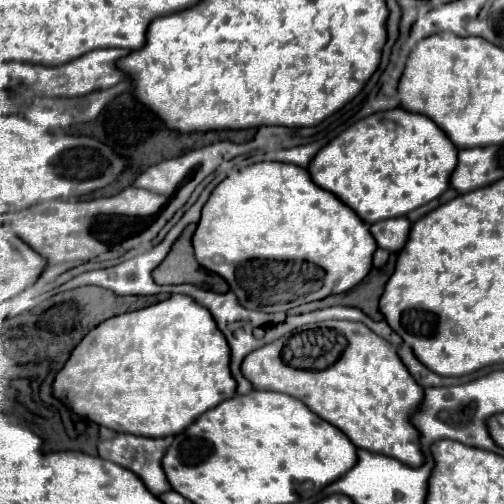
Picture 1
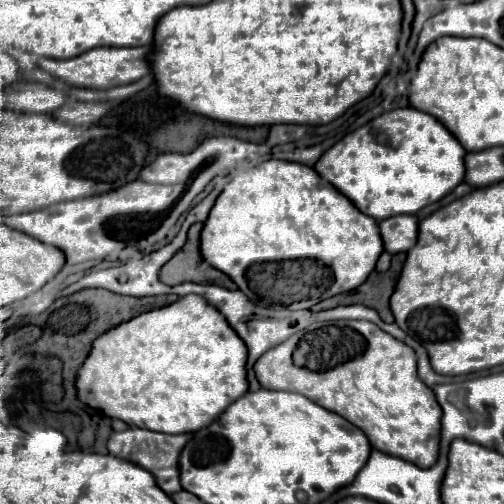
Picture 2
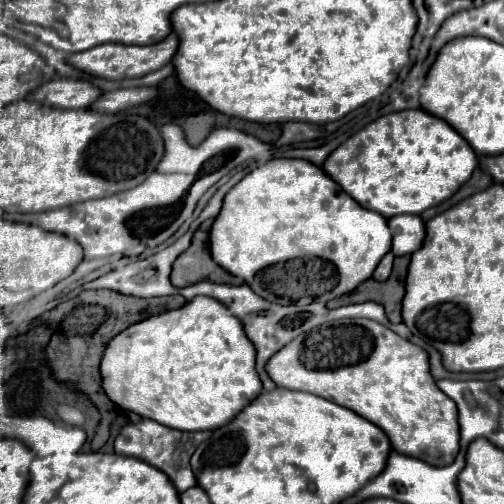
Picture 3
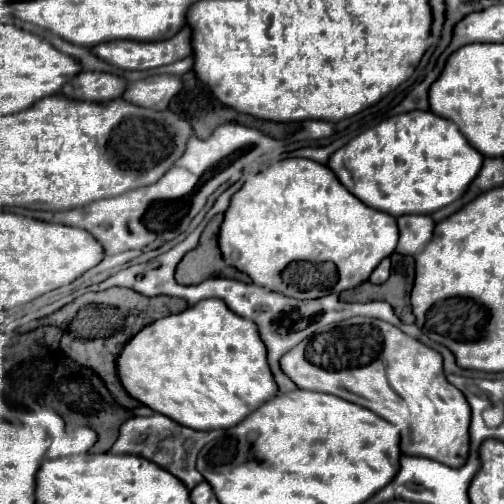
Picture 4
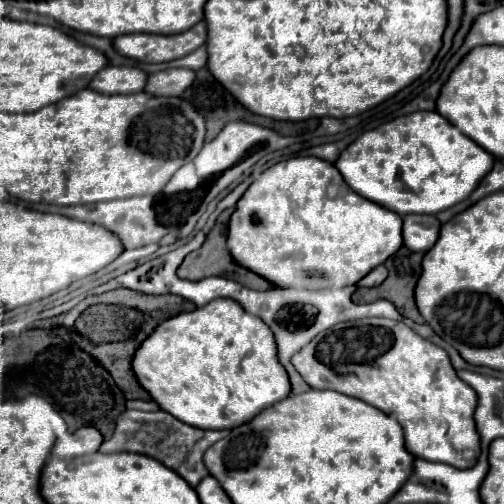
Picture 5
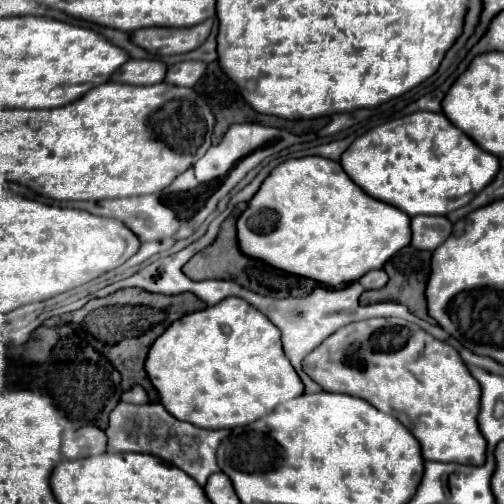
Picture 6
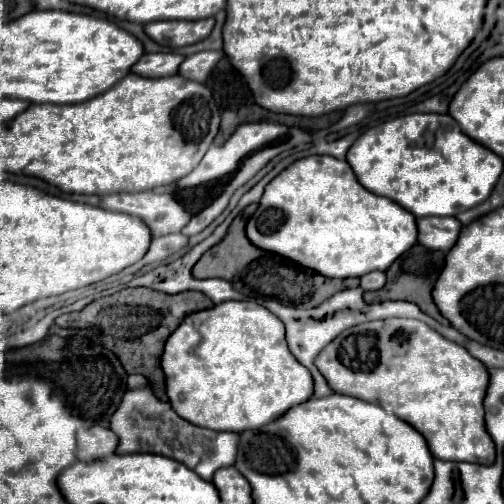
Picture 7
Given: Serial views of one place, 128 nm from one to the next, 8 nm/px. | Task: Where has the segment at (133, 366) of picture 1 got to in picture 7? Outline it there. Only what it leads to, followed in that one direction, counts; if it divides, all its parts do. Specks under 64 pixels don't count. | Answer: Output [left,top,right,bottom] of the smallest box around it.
[162,300,314,432]

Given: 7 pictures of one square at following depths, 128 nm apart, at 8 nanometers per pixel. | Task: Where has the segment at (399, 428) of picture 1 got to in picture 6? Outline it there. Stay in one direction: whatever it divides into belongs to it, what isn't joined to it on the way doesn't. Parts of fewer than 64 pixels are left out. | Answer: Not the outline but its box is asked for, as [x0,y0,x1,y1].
[304,318,486,464]

